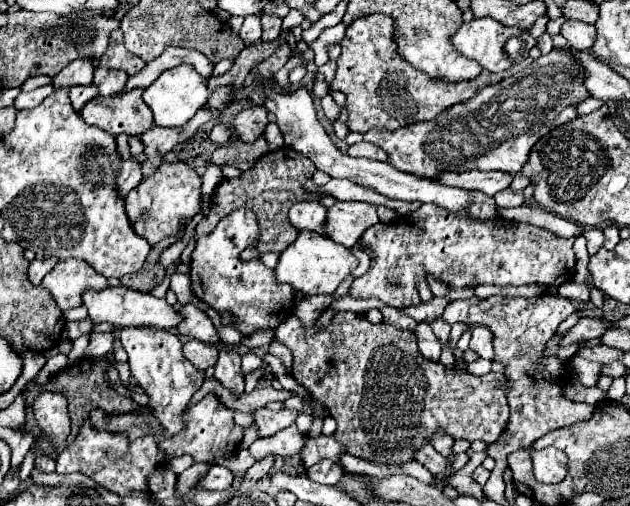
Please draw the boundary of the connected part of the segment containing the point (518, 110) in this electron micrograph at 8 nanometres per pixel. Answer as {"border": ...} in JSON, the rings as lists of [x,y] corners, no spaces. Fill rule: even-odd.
{"border":[[[553,49],[549,55],[541,55],[535,59],[527,69],[519,71],[517,75],[503,79],[497,85],[485,87],[481,93],[473,95],[471,99],[463,103],[455,103],[443,113],[437,115],[435,121],[423,121],[415,125],[407,125],[397,131],[383,131],[383,129],[371,129],[365,139],[369,143],[379,145],[387,155],[389,163],[399,169],[407,171],[419,177],[435,177],[439,171],[505,171],[505,173],[519,173],[519,169],[525,165],[531,147],[547,135],[553,127],[563,125],[571,119],[575,119],[575,105],[589,97],[589,91],[583,87],[583,73],[581,65],[575,63],[575,59],[563,49]]]}

